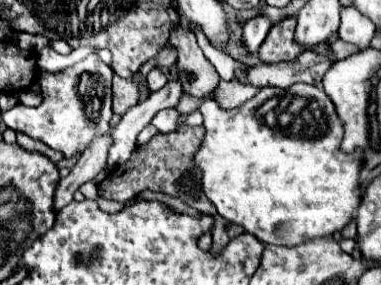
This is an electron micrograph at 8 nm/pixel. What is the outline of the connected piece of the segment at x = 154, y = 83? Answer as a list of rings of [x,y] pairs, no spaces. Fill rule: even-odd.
[[[152,69],[152,71],[148,73],[146,81],[148,81],[148,89],[150,89],[150,91],[158,91],[158,89],[162,89],[162,87],[166,85],[166,75],[164,75],[160,69]]]

